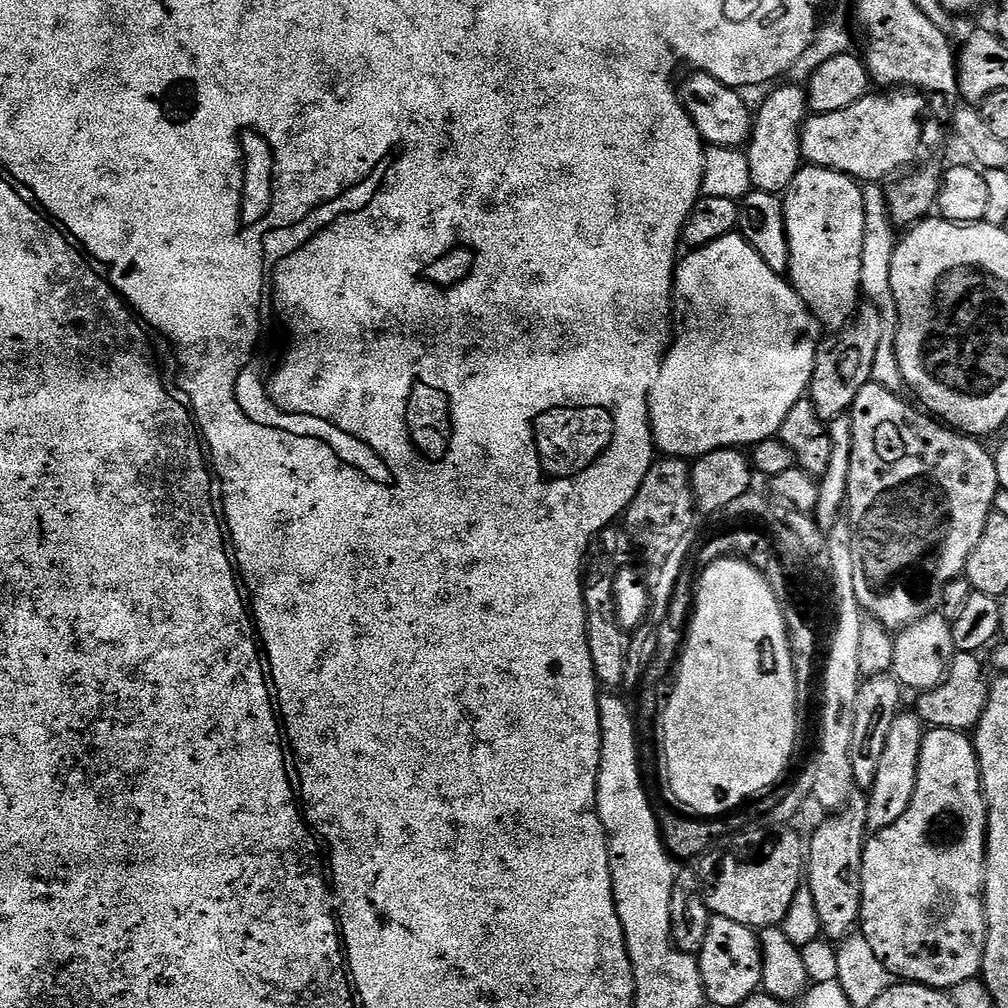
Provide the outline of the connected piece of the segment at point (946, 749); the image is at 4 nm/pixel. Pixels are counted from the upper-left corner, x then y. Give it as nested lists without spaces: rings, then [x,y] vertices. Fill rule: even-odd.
[[[929,727],[922,738],[918,782],[906,814],[894,826],[869,835],[864,846],[858,928],[886,970],[901,981],[951,990],[981,975],[988,933],[984,909],[988,803],[983,791],[975,743],[963,732]]]

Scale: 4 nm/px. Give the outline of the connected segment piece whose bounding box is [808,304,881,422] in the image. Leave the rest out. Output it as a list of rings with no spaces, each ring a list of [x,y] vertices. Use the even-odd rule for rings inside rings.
[[[871,304],[859,307],[854,321],[837,333],[838,338],[821,341],[816,351],[815,370],[809,384],[808,396],[819,416],[826,422],[845,415],[862,387],[871,383],[874,357],[881,342],[880,312]]]

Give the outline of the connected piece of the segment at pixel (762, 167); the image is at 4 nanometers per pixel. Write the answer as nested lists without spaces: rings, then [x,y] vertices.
[[[784,83],[779,85],[781,88],[777,92],[770,93],[765,98],[764,105],[760,109],[757,107],[754,112],[752,134],[748,137],[746,153],[752,187],[757,192],[787,192],[802,167],[800,129],[804,127],[804,121],[810,112],[808,93],[801,85]]]

